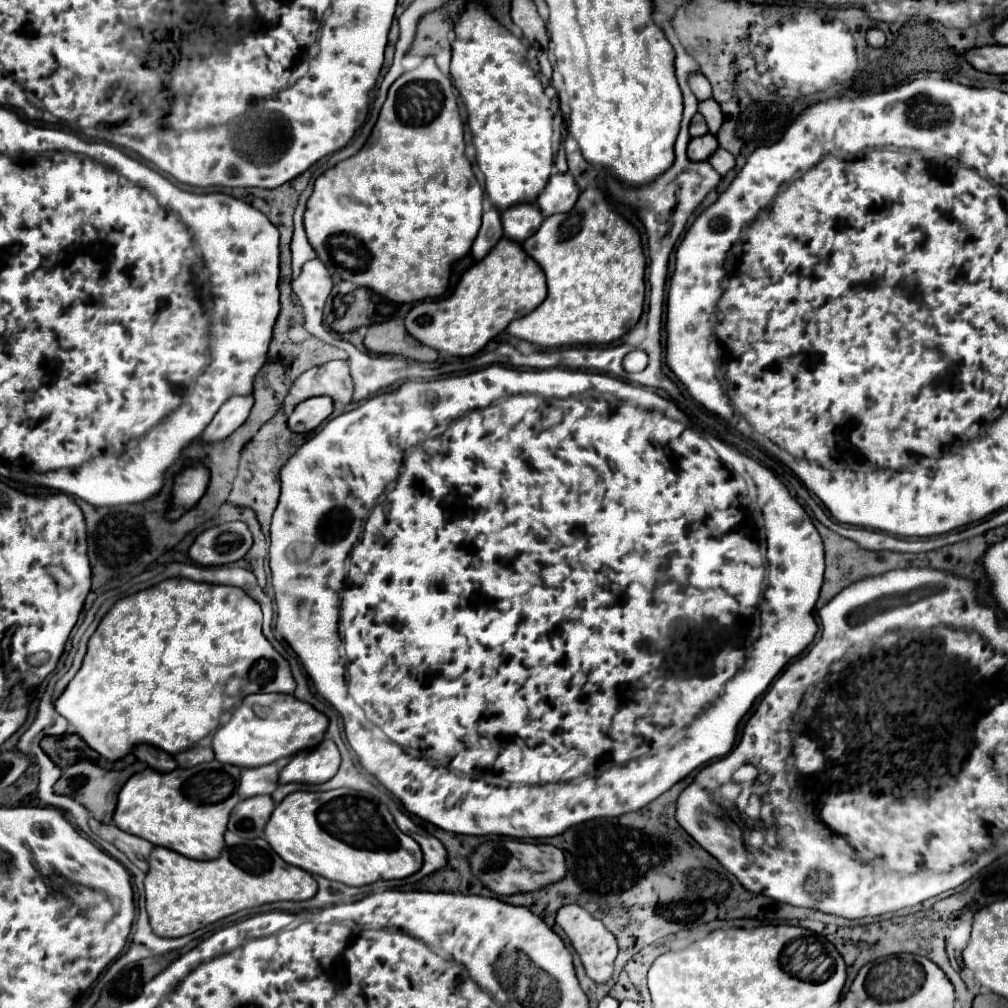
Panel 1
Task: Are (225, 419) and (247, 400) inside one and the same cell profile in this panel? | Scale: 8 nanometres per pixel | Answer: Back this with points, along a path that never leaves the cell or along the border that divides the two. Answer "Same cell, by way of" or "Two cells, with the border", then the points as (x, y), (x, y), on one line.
Same cell, by way of (228, 419)

